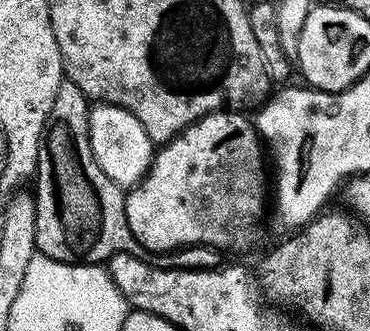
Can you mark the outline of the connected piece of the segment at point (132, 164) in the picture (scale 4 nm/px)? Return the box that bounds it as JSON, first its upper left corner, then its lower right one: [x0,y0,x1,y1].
[88,103,154,189]

